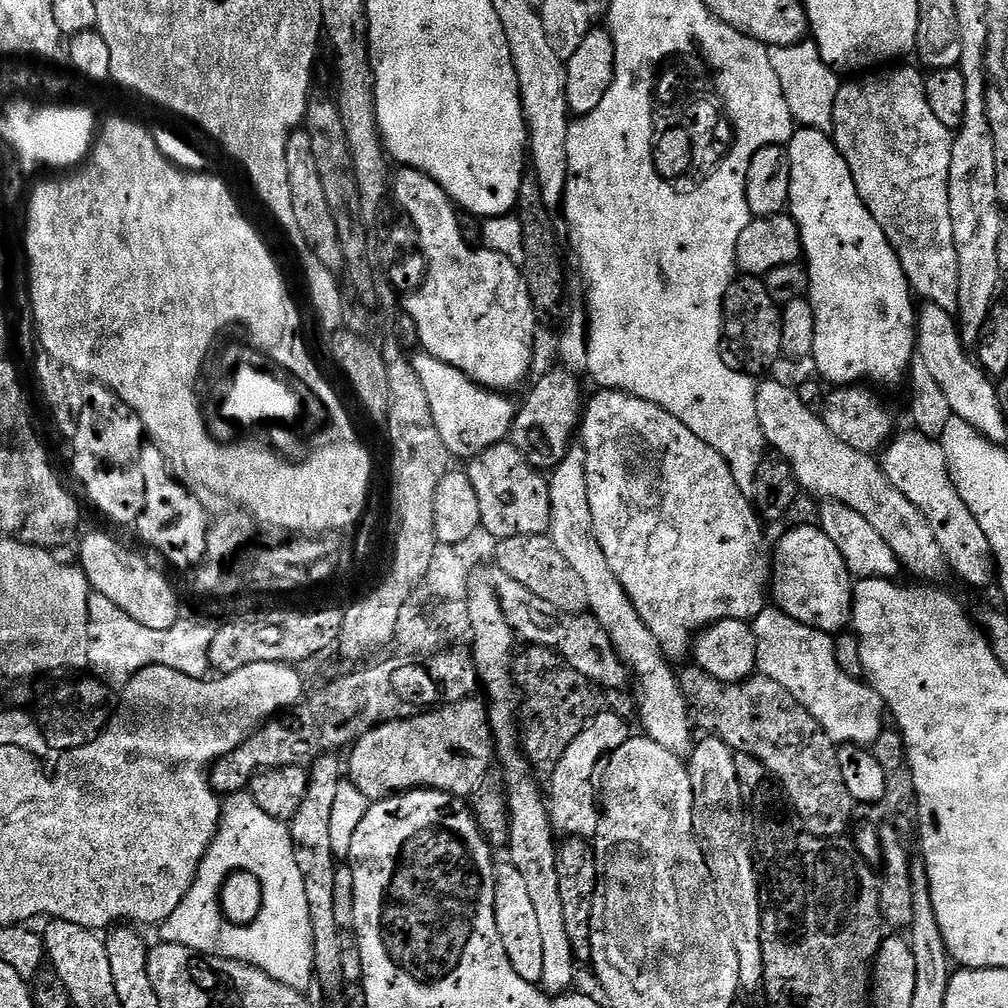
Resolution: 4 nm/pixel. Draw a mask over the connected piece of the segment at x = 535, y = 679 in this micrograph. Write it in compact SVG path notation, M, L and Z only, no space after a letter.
M539 646L525 647L525 652L515 657L514 679L522 693L518 720L522 725L522 751L533 765L551 773L562 762L562 754L582 734L582 730L602 711L601 693L597 685L587 680L574 666L570 666L556 652Z

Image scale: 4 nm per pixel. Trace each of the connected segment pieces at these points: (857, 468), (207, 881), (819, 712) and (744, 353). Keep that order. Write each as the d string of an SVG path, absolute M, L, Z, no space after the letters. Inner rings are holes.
M768 380L757 387L756 401L758 422L767 447L780 451L777 453L788 461L805 493L813 492L821 501L837 500L850 506L850 510L858 510L858 514L886 538L890 550L894 550L907 571L909 568L924 582L939 581L939 576L946 571L946 561L930 522L887 480L884 469L869 453L854 450L854 446L846 446L846 442L834 438L823 415L802 406L795 387L787 388L776 380Z
M247 791L227 797L220 813L220 830L198 866L195 882L186 892L186 898L178 904L178 910L174 910L174 914L170 914L170 918L166 918L164 923L159 925L158 932L159 939L165 944L186 946L199 952L201 956L220 956L224 960L237 960L270 974L270 978L282 982L282 986L308 990L308 987L314 984L316 974L310 930L310 905L306 902L306 889L302 883L302 873L298 870L298 862L294 862L294 846L288 833L288 824L278 818L270 818L270 814L261 810L258 802L254 802L254 798L248 795ZM235 872L254 874L254 878L258 878L262 886L264 905L252 924L231 924L224 918L224 911L220 908L222 886Z
M778 607L762 609L751 621L756 636L756 666L759 675L786 686L790 694L824 727L837 746L870 746L886 727L884 700L863 679L848 677L838 666L835 642L827 632L790 618Z
M737 275L732 281L732 285L726 290L724 299L724 335L727 343L732 343L732 348L741 356L739 367L749 374L764 372L767 368L772 368L776 364L776 359L782 356L782 318L780 313L781 305L770 298L766 290L763 279L759 276Z

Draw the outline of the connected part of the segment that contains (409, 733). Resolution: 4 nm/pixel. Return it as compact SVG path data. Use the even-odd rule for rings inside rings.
M476 699L445 704L408 720L395 720L371 728L361 740L351 745L347 753L347 779L358 786L370 802L417 788L433 788L436 792L450 792L461 798L471 797L494 764L492 724L488 720L485 701Z

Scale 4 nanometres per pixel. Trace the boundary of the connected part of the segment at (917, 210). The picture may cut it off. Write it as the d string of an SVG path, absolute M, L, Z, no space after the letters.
M888 66L883 70L861 75L859 78L849 79L852 80L849 84L848 81L841 83L838 94L834 98L834 122L830 135L836 141L836 148L842 154L842 158L846 158L846 166L850 166L850 174L854 178L854 186L858 186L858 194L862 198L862 202L870 210L874 222L878 222L878 226L882 226L890 246L898 254L898 262L906 274L913 293L921 301L942 306L942 310L955 314L958 310L958 250L954 250L954 222L950 222L950 194L948 193L954 132L949 125L938 122L934 110L930 110L930 102L926 98L924 89L925 77L920 76L921 69L919 67L916 67L917 69L896 67L900 66Z

